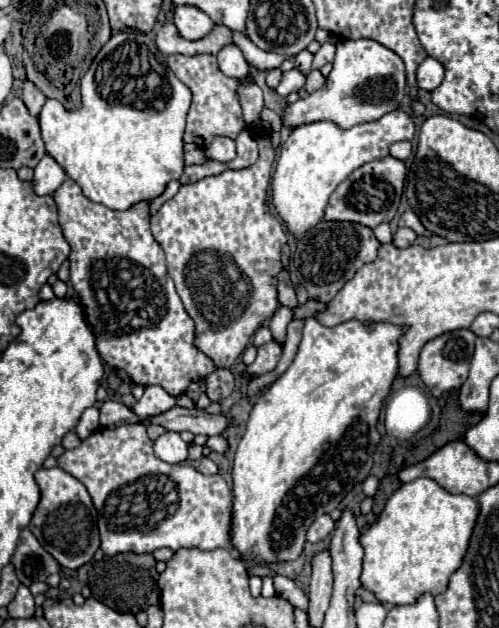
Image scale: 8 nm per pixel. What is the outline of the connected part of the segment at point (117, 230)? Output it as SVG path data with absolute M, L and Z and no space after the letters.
M66 180L56 192L54 200L60 214L60 226L72 248L70 252L70 284L84 308L84 316L96 338L100 358L118 370L124 370L136 384L162 386L170 396L180 396L196 378L206 378L216 370L214 362L194 348L194 322L186 314L174 282L166 272L164 250L150 232L148 204L140 202L130 210L118 212L104 204L90 202L74 180Z

